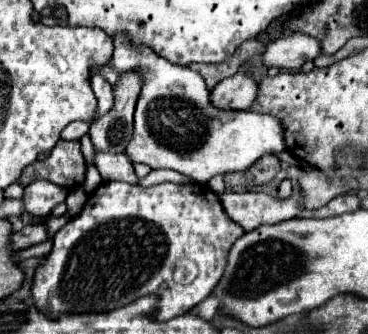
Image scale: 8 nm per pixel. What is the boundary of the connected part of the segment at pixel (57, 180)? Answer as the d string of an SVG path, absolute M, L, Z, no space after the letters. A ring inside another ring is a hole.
M60 140L46 160L34 162L22 170L18 184L28 186L34 180L48 180L64 190L74 190L82 186L84 176L86 176L86 162L80 152L80 142Z

